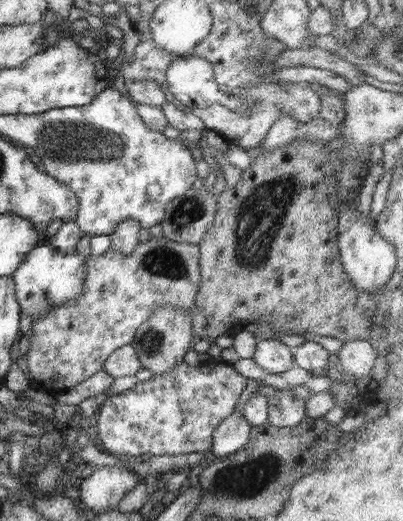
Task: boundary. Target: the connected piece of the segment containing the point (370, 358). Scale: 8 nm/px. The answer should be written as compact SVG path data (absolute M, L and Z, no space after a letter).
M349 340L337 352L337 363L347 377L362 379L371 372L379 351L369 340Z

